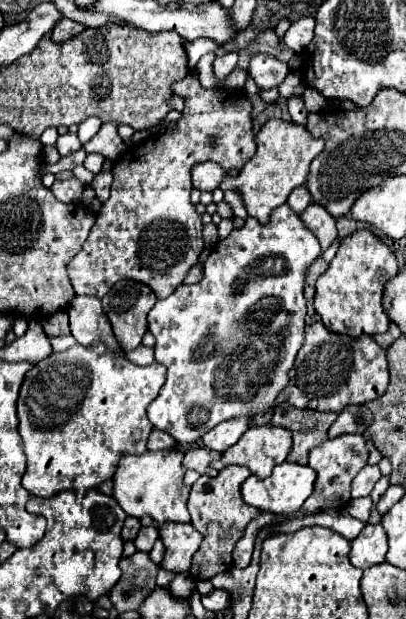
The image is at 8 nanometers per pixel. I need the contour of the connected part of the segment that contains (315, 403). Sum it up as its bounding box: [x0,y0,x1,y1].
[274,322,390,412]

